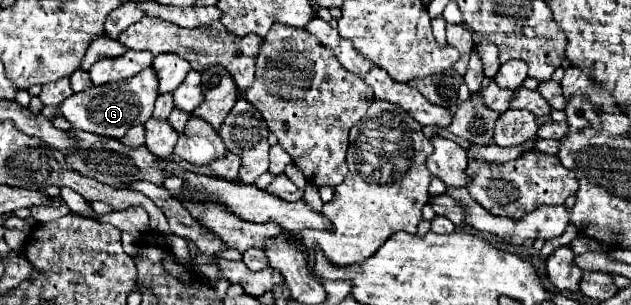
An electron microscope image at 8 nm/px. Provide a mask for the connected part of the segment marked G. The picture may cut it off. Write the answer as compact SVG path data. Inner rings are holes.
M147 67L145 71L137 73L131 79L105 83L105 85L91 87L87 91L71 95L69 99L61 103L61 113L79 131L107 135L111 139L121 139L133 125L143 125L151 117L153 103L159 95L157 85L159 85L159 79L155 75L155 69Z

